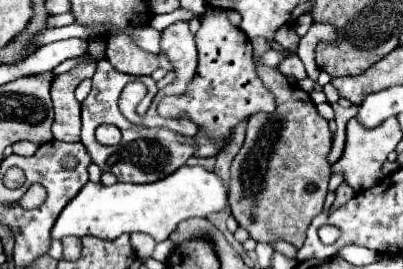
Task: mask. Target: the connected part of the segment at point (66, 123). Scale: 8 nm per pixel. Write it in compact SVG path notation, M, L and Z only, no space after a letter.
M96 61L84 63L78 69L54 77L50 95L54 103L52 133L56 141L80 141L81 104L74 99L74 89L82 79L92 77L94 71L96 71Z

